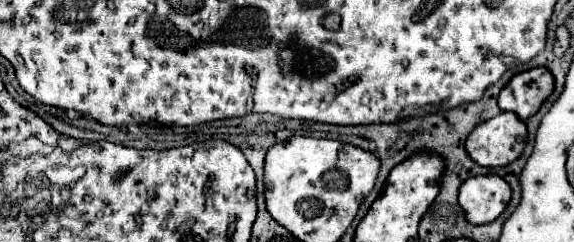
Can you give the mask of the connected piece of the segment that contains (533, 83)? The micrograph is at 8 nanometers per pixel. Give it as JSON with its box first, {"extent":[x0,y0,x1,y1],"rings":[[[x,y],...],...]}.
{"extent":[498,67,552,121],"rings":[[[534,67],[510,79],[510,83],[498,95],[498,105],[502,111],[512,111],[526,121],[540,109],[542,101],[552,93],[552,89],[552,73],[546,67]]]}

